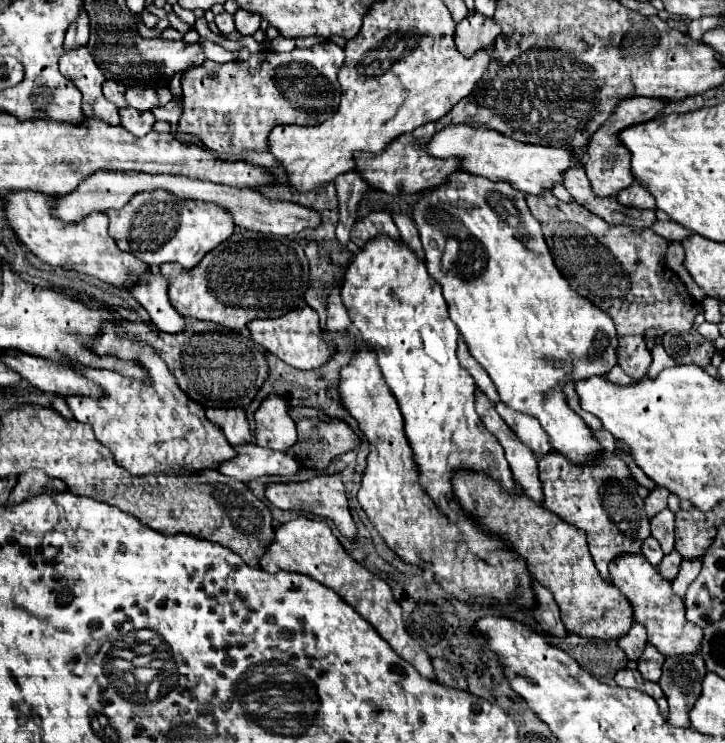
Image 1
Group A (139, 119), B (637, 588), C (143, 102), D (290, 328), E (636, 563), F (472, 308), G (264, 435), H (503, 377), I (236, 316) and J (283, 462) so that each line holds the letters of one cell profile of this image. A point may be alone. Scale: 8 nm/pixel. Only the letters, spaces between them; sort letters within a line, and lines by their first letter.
A
B E
C
D
F H
G
I
J

